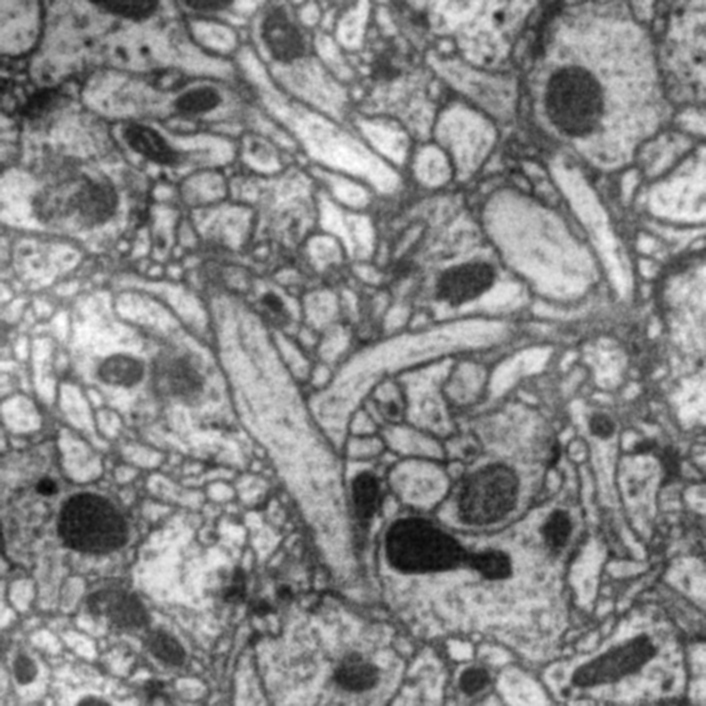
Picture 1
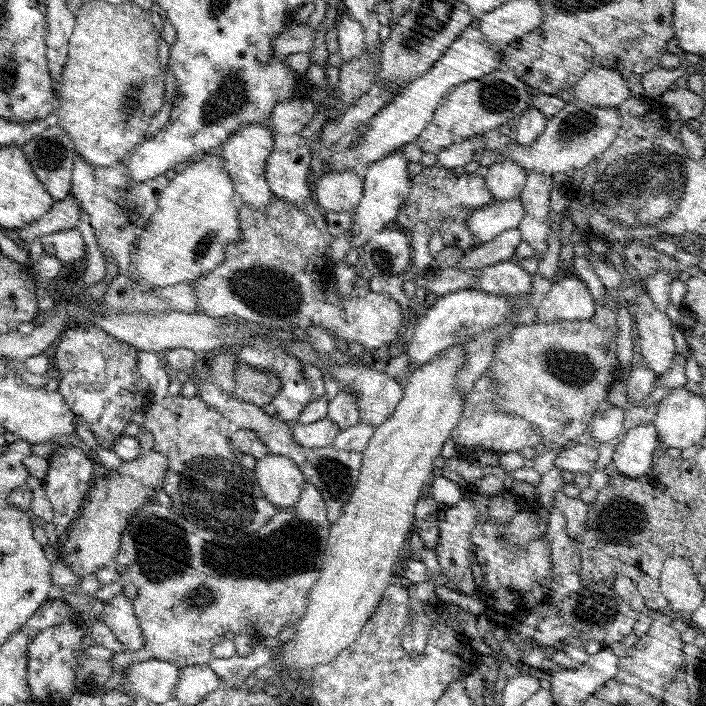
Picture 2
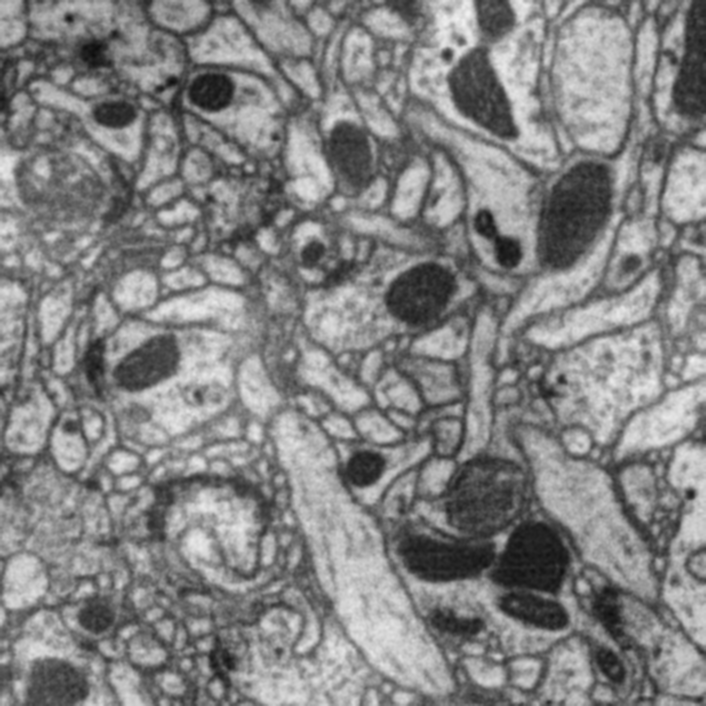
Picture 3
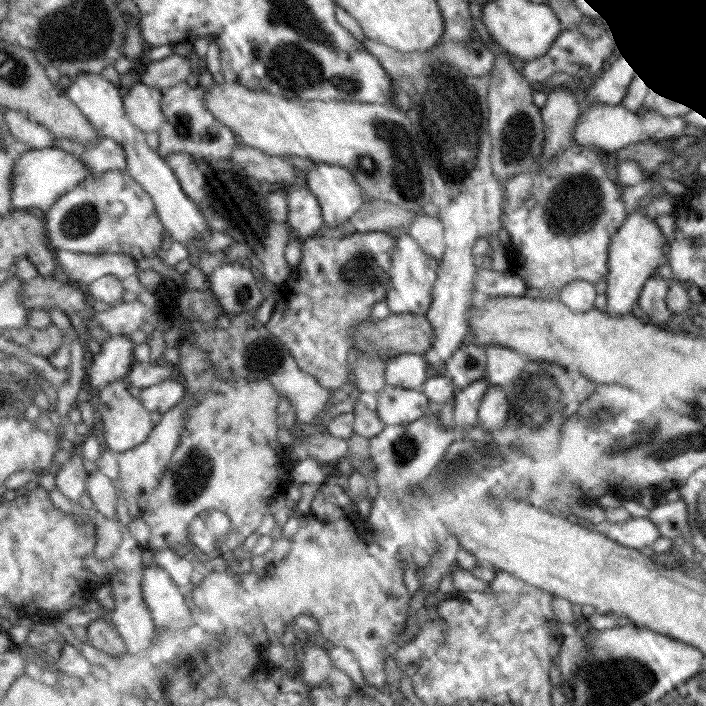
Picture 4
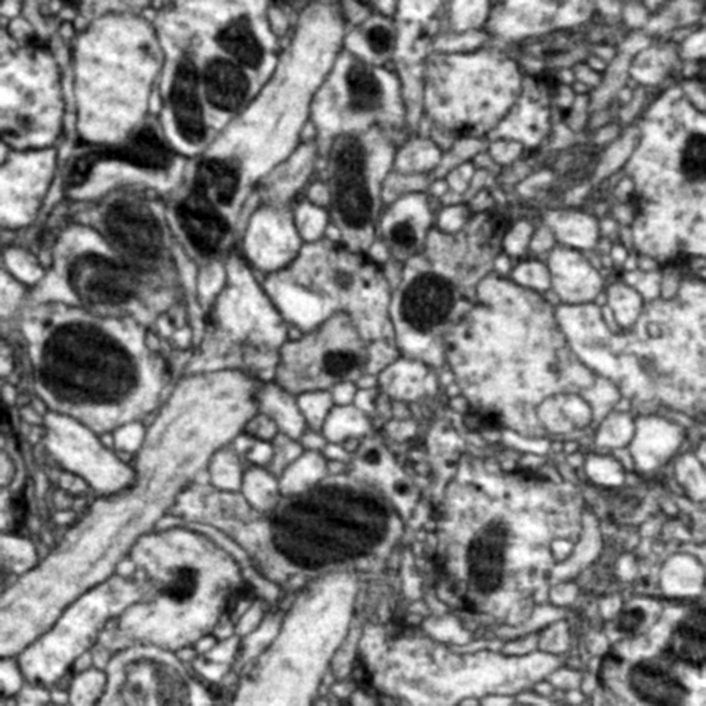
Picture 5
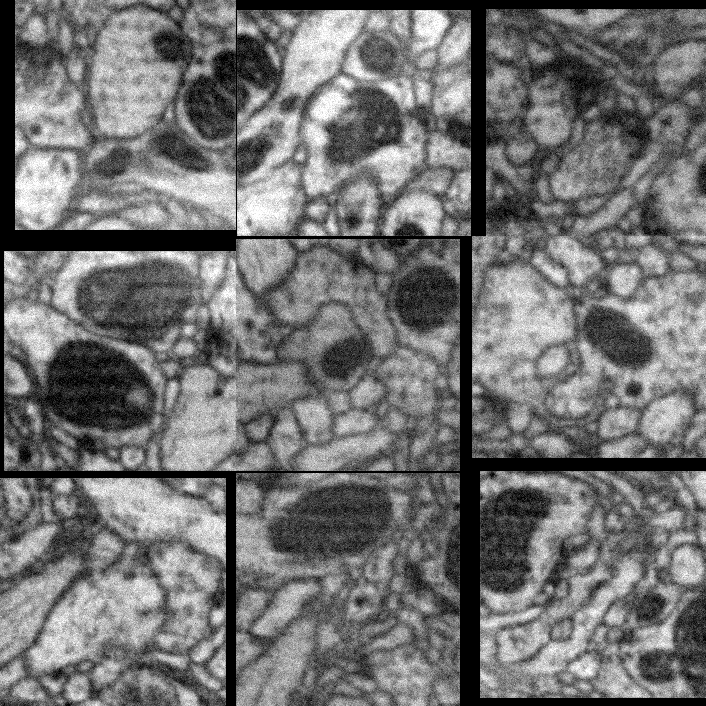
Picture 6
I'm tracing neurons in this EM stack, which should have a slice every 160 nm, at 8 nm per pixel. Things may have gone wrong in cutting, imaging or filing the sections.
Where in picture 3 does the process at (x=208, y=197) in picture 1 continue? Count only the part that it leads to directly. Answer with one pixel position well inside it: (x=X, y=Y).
(x=199, y=167)

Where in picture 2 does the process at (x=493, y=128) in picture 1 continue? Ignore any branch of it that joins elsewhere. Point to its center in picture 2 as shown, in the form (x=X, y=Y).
(x=243, y=153)

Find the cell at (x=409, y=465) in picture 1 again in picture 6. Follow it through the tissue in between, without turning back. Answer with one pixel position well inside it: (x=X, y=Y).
(x=242, y=497)

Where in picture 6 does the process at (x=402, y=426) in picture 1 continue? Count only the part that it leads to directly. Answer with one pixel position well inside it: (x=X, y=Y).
(x=354, y=422)

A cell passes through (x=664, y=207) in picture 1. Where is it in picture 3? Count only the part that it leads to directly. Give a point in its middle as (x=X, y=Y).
(x=690, y=195)

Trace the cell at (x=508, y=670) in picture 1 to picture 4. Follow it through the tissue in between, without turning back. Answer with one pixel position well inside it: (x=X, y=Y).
(x=641, y=533)

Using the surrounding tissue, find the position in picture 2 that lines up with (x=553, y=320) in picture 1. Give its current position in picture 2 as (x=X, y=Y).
(x=152, y=320)

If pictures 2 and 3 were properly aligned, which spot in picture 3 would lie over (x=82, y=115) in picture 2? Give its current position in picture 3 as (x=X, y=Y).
(x=623, y=115)

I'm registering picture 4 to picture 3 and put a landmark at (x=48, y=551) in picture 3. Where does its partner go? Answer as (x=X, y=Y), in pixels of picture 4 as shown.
(x=226, y=687)

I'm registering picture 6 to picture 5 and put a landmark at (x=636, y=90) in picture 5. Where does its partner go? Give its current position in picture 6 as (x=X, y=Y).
(x=651, y=99)

